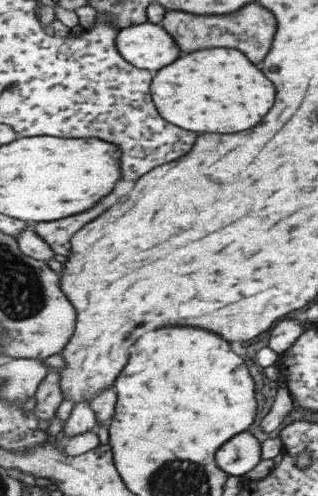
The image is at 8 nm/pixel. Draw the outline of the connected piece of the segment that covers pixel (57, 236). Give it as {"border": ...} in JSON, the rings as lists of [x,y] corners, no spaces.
{"border":[[[100,201],[100,207],[94,207],[92,211],[86,211],[86,215],[72,215],[70,219],[58,219],[53,222],[37,222],[36,231],[48,243],[55,253],[60,255],[70,255],[72,237],[90,221],[100,217],[106,212],[108,205]]]}

